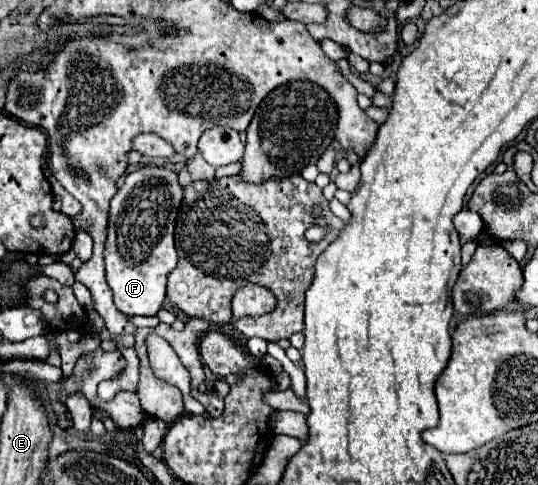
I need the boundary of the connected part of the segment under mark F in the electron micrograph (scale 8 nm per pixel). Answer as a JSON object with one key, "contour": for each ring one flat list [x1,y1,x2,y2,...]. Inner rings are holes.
{"contour":[[144,165,128,173,124,185,112,197,104,263,118,311,126,315,156,315,160,311,166,297,166,277,178,261,174,225,182,197,178,173,158,165]]}

